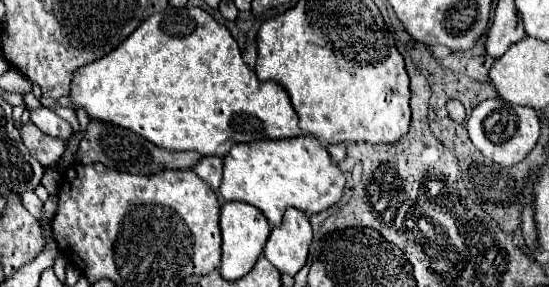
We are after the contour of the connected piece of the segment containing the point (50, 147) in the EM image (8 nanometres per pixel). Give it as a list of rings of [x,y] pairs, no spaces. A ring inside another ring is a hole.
[[[31,122],[19,126],[21,140],[29,148],[31,156],[37,158],[43,166],[53,166],[65,152],[65,142],[57,138],[49,138],[47,134],[41,134],[41,130],[33,128]]]

